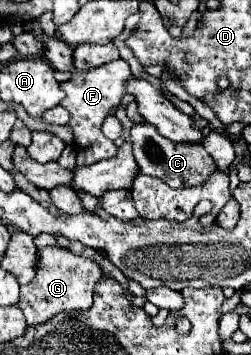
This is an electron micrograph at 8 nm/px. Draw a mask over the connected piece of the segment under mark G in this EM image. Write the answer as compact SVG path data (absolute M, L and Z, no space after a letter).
M60 247L40 249L38 259L40 259L40 265L38 265L38 273L34 281L20 289L18 305L28 325L44 323L62 311L84 311L92 307L94 285L98 283L98 279L104 277L102 269L94 261L86 257L76 257L68 249L60 249Z

